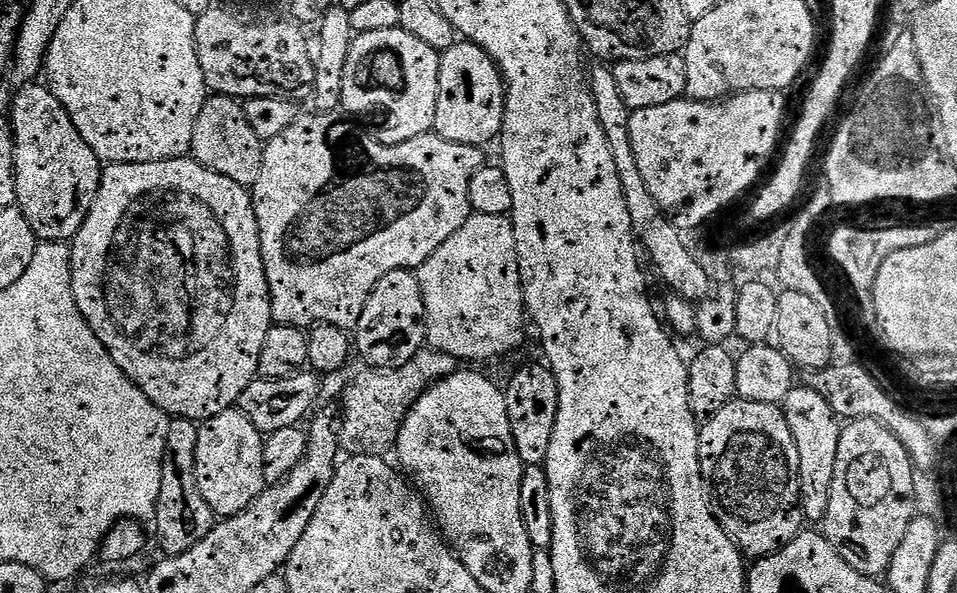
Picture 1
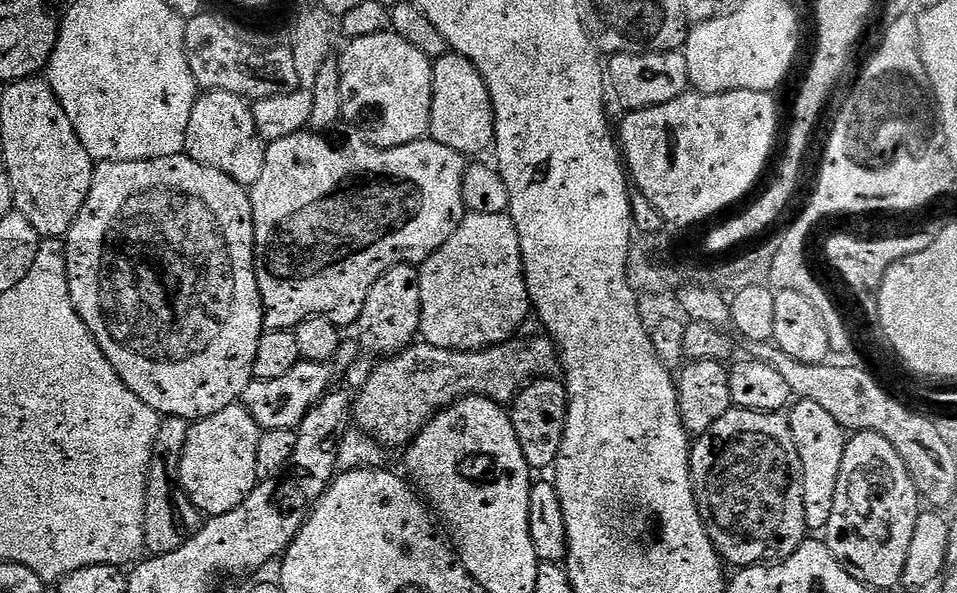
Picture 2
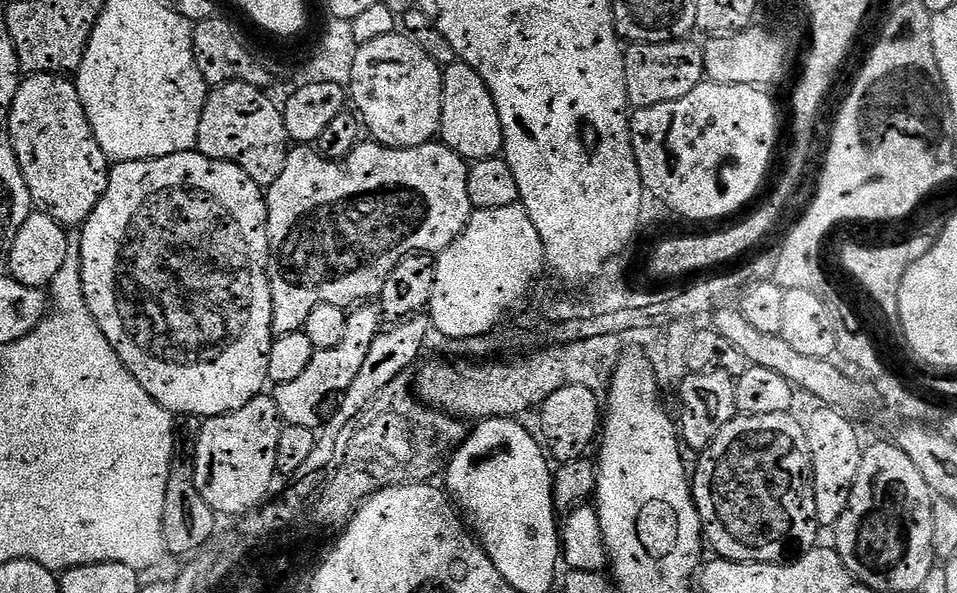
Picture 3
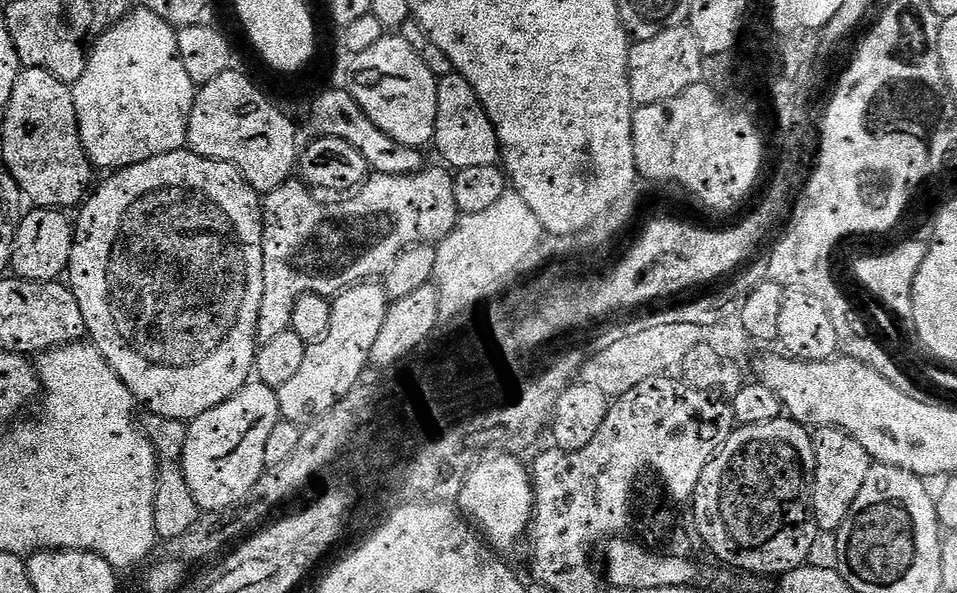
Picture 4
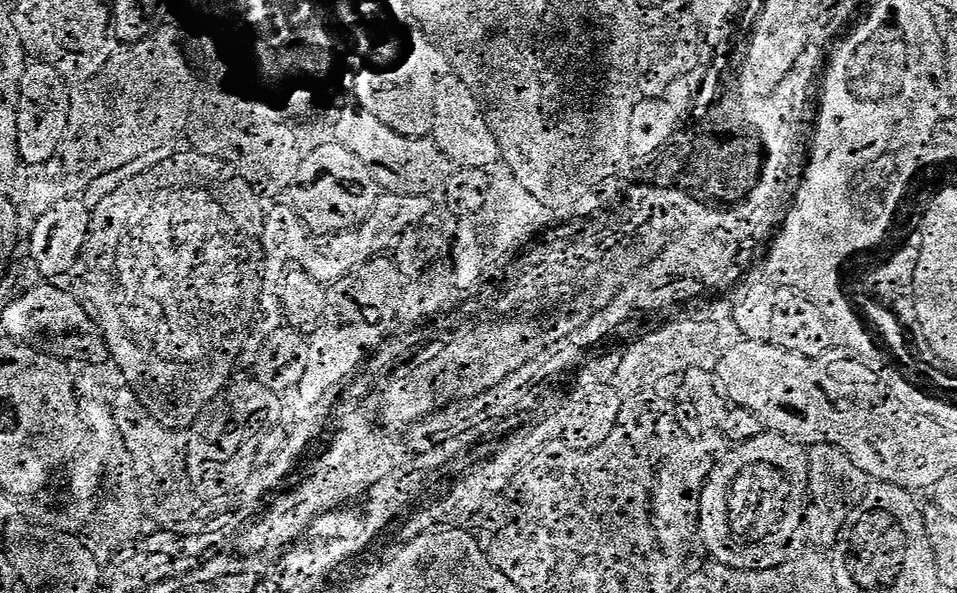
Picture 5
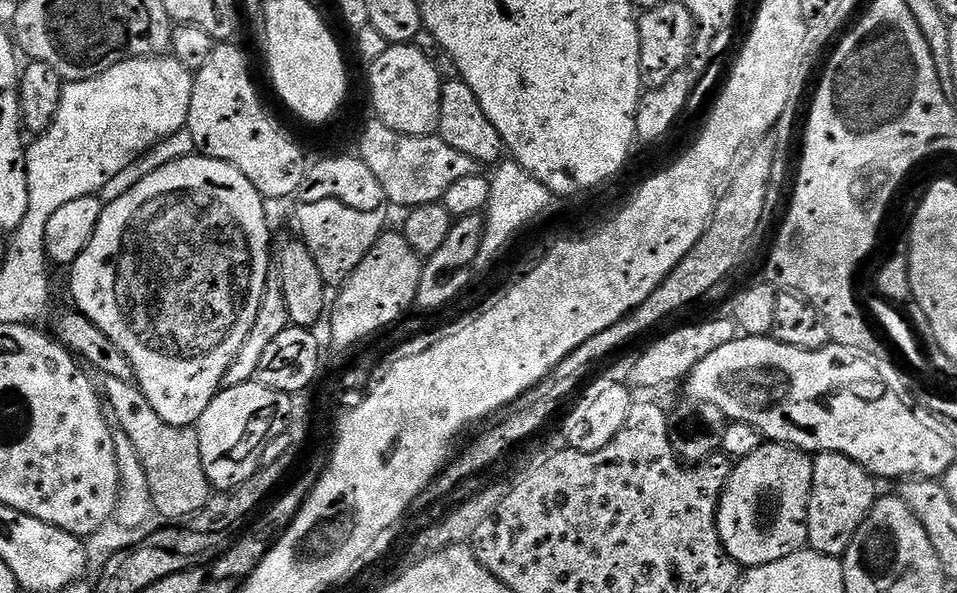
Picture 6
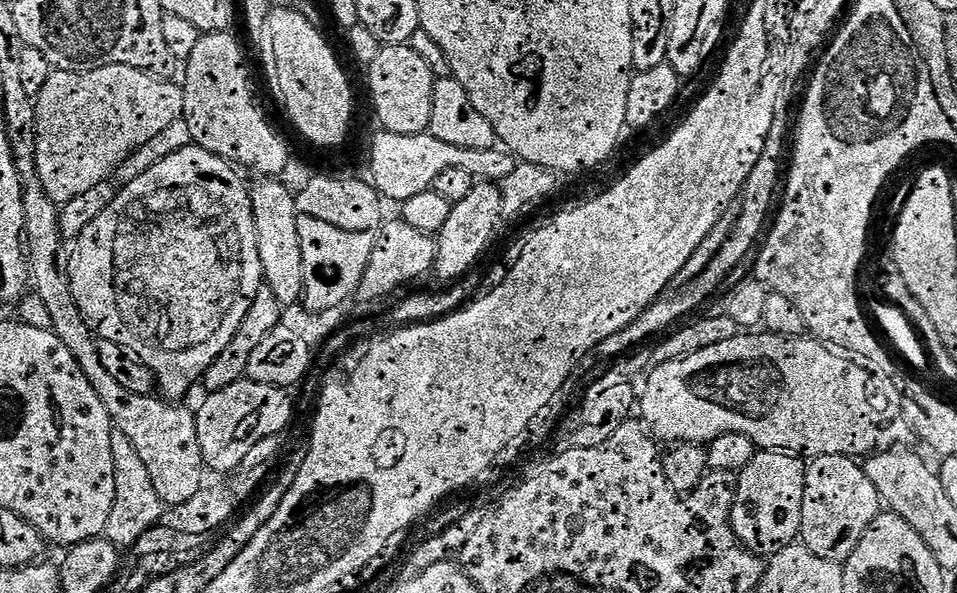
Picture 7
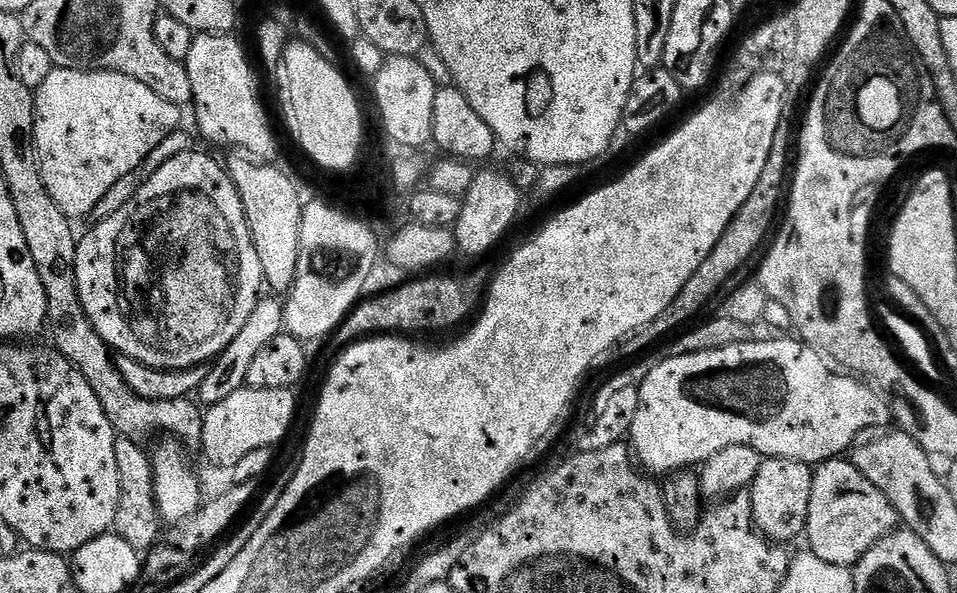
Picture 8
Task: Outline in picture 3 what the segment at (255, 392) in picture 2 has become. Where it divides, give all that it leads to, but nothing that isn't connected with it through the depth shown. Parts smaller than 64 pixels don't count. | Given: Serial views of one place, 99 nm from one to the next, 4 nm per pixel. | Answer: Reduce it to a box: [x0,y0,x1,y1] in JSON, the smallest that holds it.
[275,306,382,430]

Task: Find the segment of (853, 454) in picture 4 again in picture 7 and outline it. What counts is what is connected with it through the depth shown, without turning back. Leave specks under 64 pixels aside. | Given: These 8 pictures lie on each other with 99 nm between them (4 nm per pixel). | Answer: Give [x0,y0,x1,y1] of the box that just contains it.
[800,456,882,565]

